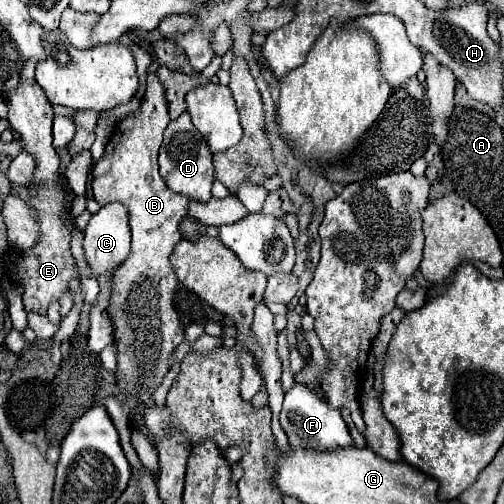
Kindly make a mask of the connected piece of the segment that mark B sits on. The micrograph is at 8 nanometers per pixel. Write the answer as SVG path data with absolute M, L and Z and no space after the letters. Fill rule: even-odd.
M149 72L147 92L141 100L139 110L117 124L103 158L97 160L93 168L95 200L99 204L125 204L133 234L131 252L113 274L113 292L107 308L113 322L117 346L115 398L123 404L129 418L133 416L135 404L139 402L139 390L151 386L153 392L157 386L161 386L165 374L169 372L169 360L175 348L185 342L185 326L173 306L173 296L179 282L169 264L169 256L175 244L181 240L179 222L187 214L191 200L177 192L171 192L159 176L157 152L167 124L169 112L163 86L159 84L159 76L155 72ZM121 382L131 386L131 390L119 388Z

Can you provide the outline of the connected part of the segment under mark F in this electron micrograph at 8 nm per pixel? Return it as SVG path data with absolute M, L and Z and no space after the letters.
M295 384L287 394L281 410L281 426L289 436L293 448L311 448L311 450L337 450L353 446L353 438L349 434L347 424L341 418L341 412L329 408L325 400L321 400L313 390L303 384Z

